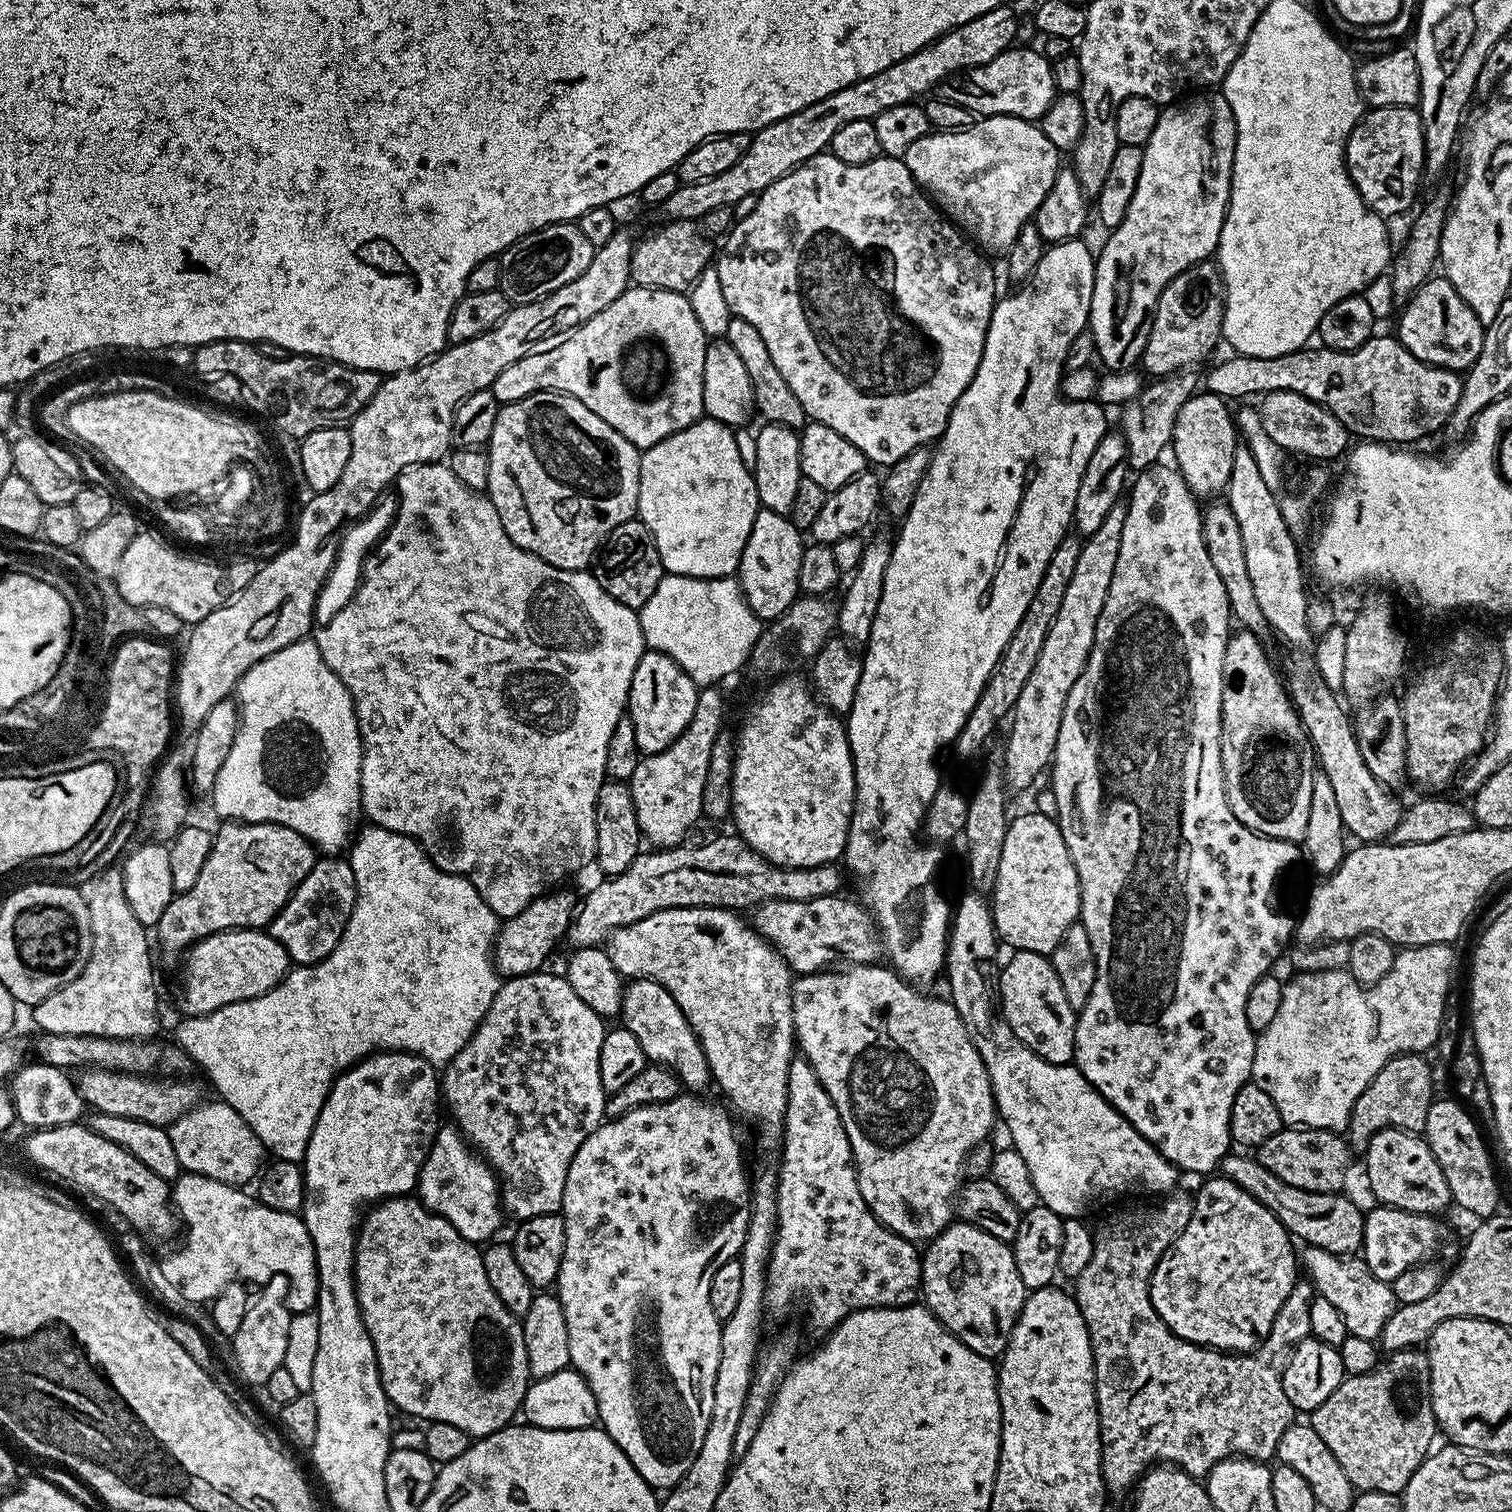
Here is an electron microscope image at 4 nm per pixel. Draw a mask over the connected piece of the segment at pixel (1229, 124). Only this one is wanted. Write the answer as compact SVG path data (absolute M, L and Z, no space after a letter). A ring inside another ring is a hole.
M1220 92L1199 93L1194 101L1188 103L1184 108L1176 109L1176 106L1167 107L1161 111L1153 134L1143 147L1142 174L1138 174L1138 190L1134 190L1134 198L1130 198L1130 207L1126 209L1126 218L1114 228L1109 234L1101 252L1096 256L1094 290L1091 294L1091 312L1088 315L1088 331L1095 340L1096 356L1102 360L1107 371L1129 371L1137 365L1143 357L1145 344L1148 341L1153 324L1153 314L1157 308L1158 298L1162 290L1178 276L1184 273L1190 266L1209 259L1219 247L1221 228L1224 225L1225 214L1228 210L1229 194L1232 190L1232 168L1233 155L1236 152L1236 119L1230 104Z

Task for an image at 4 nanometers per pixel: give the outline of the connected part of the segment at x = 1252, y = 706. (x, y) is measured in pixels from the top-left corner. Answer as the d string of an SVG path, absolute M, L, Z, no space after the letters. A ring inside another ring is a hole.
M1236 630L1229 635L1222 670L1222 774L1230 810L1234 810L1234 818L1238 818L1238 822L1263 836L1300 842L1306 834L1310 815L1311 790L1314 787L1314 749L1300 723L1300 713L1288 695L1285 681L1277 669L1277 673L1272 669L1272 664L1273 661L1264 652L1264 645L1258 642L1255 634Z

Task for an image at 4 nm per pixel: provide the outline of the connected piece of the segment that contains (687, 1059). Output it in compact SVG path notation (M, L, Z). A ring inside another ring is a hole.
M629 979L624 985L624 1002L620 1005L619 1019L623 1027L628 1028L638 1042L642 1042L645 1057L653 1065L672 1069L685 1089L700 1090L696 1088L710 1084L708 1063L700 1040L666 986L653 980Z

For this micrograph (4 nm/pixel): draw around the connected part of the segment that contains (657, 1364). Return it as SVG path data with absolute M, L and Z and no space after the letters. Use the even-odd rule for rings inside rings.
M681 1094L675 1096L672 1100L667 1100L661 1104L647 1104L641 1108L630 1110L626 1114L615 1118L608 1118L601 1123L600 1127L595 1128L578 1146L574 1158L570 1162L570 1170L566 1174L566 1186L564 1187L564 1202L562 1205L562 1215L564 1218L564 1229L566 1230L566 1246L562 1254L562 1264L558 1270L558 1278L554 1285L554 1295L559 1298L562 1306L562 1314L566 1318L566 1338L570 1342L570 1364L575 1371L584 1377L586 1383L596 1399L596 1411L598 1413L599 1423L612 1441L620 1447L630 1458L634 1470L642 1474L642 1478L653 1490L670 1490L690 1470L690 1465L694 1463L694 1458L698 1458L698 1450L702 1450L702 1438L706 1438L706 1426L710 1426L710 1410L714 1410L714 1378L718 1374L718 1358L720 1357L720 1329L722 1321L710 1310L710 1282L714 1282L714 1274L718 1274L718 1266L726 1266L726 1262L739 1257L742 1246L746 1242L746 1230L750 1222L750 1176L744 1173L744 1160L740 1157L740 1144L736 1141L736 1132L732 1129L732 1124L728 1121L729 1113L719 1108L716 1104L707 1104L704 1100L699 1100L696 1094Z

